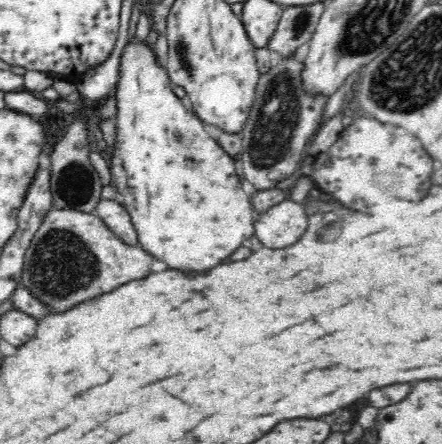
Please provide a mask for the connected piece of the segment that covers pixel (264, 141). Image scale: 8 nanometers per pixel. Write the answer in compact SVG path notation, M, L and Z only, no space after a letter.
M295 57L276 59L273 67L267 73L261 74L256 87L255 101L249 114L249 121L239 133L243 138L243 151L237 155L237 158L240 160L241 166L243 166L242 177L247 179L255 187L256 191L277 188L279 182L293 175L295 169L300 167L307 154L305 147L307 147L309 139L320 129L321 115L323 115L327 99L325 99L325 96L315 96L313 98L303 90L303 86L301 86L301 67L303 67L303 62L295 61Z

